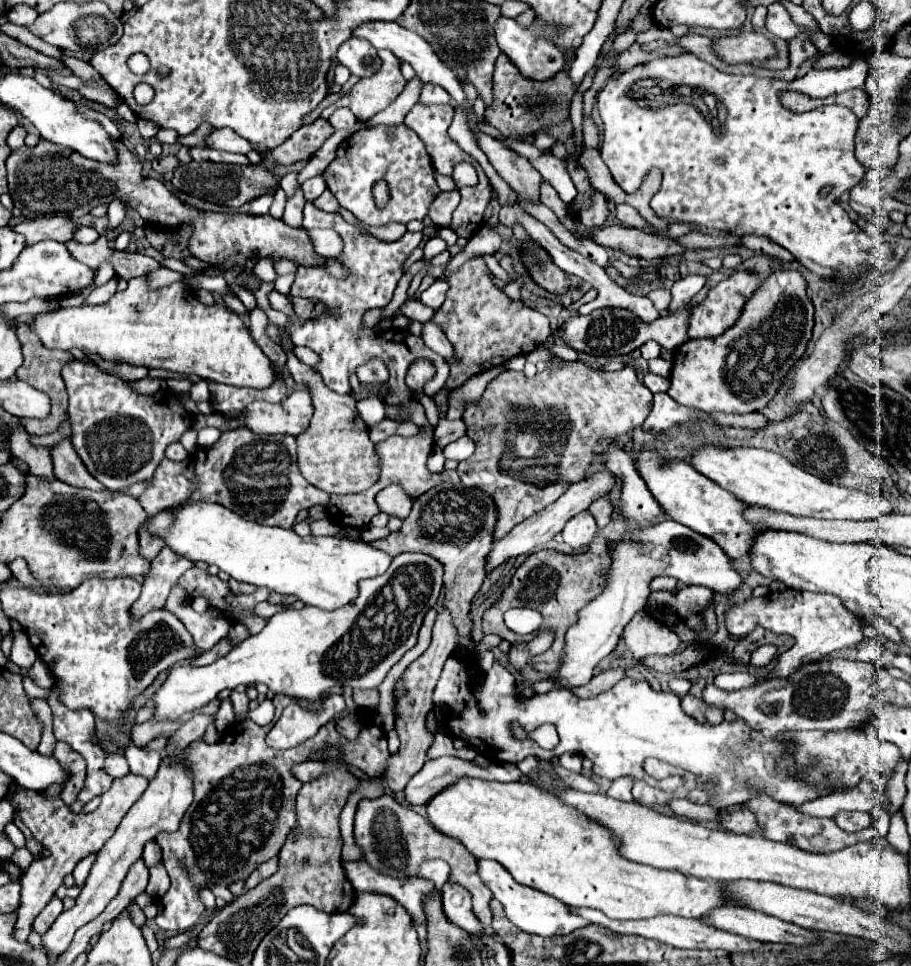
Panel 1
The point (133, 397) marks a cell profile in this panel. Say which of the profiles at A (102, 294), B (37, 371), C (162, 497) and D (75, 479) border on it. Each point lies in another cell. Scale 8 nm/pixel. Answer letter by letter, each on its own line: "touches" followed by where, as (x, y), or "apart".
A: apart
B: touches (65, 385)
C: touches (156, 468)
D: touches (84, 464)

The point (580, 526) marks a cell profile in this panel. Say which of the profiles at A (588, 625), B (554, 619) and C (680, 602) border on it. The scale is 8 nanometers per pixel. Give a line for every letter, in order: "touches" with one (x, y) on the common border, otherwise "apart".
A: apart
B: touches (589, 543)
C: apart

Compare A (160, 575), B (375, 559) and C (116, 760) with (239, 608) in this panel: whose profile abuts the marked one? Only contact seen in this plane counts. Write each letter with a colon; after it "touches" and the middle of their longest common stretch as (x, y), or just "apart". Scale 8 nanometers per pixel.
A: touches (183, 573)
B: touches (264, 587)
C: apart

